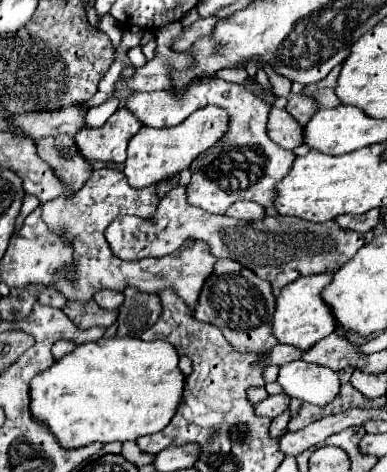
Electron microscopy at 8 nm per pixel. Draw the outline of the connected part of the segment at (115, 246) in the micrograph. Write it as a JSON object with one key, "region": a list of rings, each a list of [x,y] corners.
{"region":[[[180,182],[160,198],[156,214],[152,218],[120,216],[106,228],[106,240],[112,246],[112,252],[122,260],[172,254],[186,238],[208,242],[214,256],[240,262],[242,266],[256,272],[262,280],[268,280],[274,288],[284,288],[300,276],[338,270],[348,260],[352,260],[358,248],[364,246],[362,234],[344,230],[334,220],[314,224],[300,218],[266,216],[260,222],[244,222],[230,216],[208,214],[202,208],[188,204],[186,186],[182,186]]]}

